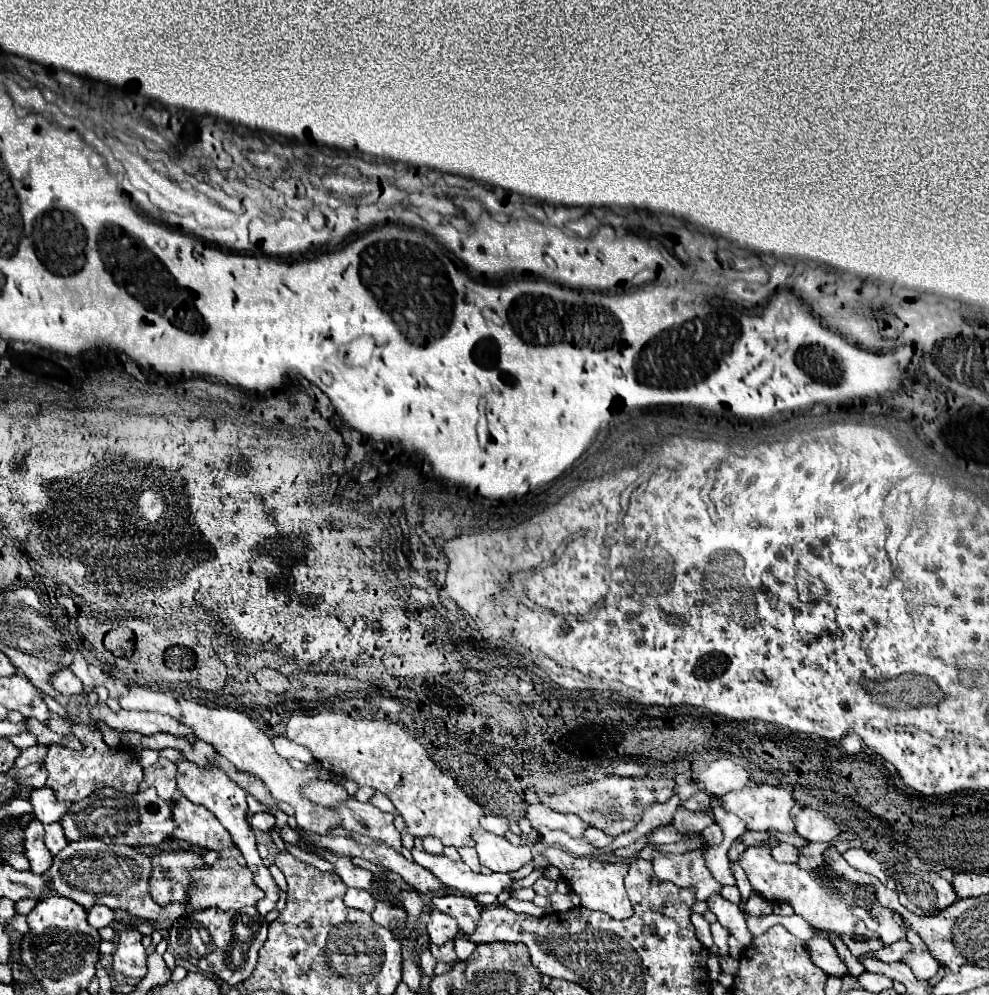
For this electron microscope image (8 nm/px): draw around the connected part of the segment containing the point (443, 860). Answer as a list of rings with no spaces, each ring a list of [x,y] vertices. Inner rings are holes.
[[[412,848],[410,850],[416,864],[428,868],[434,876],[440,878],[440,882],[452,890],[458,890],[460,894],[480,894],[480,892],[490,892],[490,894],[500,894],[510,882],[512,878],[508,878],[508,874],[474,874],[462,860],[454,862],[450,860],[446,854],[430,854],[426,850],[418,850]]]

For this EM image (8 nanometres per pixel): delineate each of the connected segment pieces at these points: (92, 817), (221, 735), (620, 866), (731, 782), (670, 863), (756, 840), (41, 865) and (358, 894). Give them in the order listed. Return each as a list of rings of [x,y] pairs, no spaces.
[[[102,788],[102,790],[94,790],[84,800],[74,802],[72,808],[62,816],[60,826],[64,828],[64,836],[70,842],[96,838],[96,840],[102,840],[104,844],[158,846],[164,840],[168,840],[168,836],[174,830],[170,806],[172,804],[162,800],[154,788],[136,792],[136,794],[124,794],[112,788]]]
[[[180,700],[180,708],[182,708],[182,718],[180,718],[180,722],[192,726],[194,732],[196,732],[196,736],[198,736],[202,742],[210,744],[220,756],[228,758],[238,770],[246,770],[246,772],[252,772],[252,774],[256,774],[258,778],[262,778],[264,784],[268,786],[270,794],[272,794],[278,802],[286,802],[286,804],[290,804],[290,806],[296,810],[298,828],[302,828],[302,830],[312,830],[314,834],[326,834],[330,828],[334,828],[334,826],[338,824],[338,818],[336,818],[330,810],[326,810],[326,808],[322,808],[322,806],[318,806],[318,804],[312,804],[310,800],[306,800],[306,798],[300,794],[300,788],[302,788],[308,780],[318,778],[316,772],[314,772],[314,768],[312,768],[312,764],[310,764],[310,768],[304,770],[304,772],[292,770],[292,766],[288,764],[288,760],[276,754],[276,750],[274,750],[274,746],[272,746],[272,740],[270,740],[264,732],[260,732],[260,730],[252,724],[252,720],[250,720],[248,716],[244,716],[244,714],[240,714],[238,710],[232,710],[232,708],[208,708],[208,706],[200,706],[200,704],[192,702],[192,700]]]
[[[548,846],[542,850],[542,856],[550,866],[556,866],[562,872],[562,878],[570,886],[570,890],[580,898],[580,906],[588,910],[600,910],[610,914],[612,918],[630,918],[632,916],[632,904],[628,900],[626,888],[624,888],[624,876],[628,872],[626,862],[604,862],[598,858],[586,858],[586,856],[572,856],[570,852],[562,850],[560,846]]]
[[[716,760],[708,770],[698,774],[696,782],[700,782],[700,788],[708,794],[720,798],[730,790],[744,788],[748,784],[748,772],[730,760]]]
[[[702,849],[683,854],[655,852],[651,862],[660,880],[672,880],[682,888],[696,886],[698,900],[708,900],[712,894],[720,892],[720,882],[708,872]]]
[[[746,830],[740,838],[736,838],[736,842],[740,842],[740,844],[744,844],[744,846],[776,846],[776,844],[780,844],[778,842],[778,838],[776,836],[768,836],[768,834],[760,834],[760,832],[750,832],[750,830]]]
[[[32,820],[24,828],[24,856],[30,862],[30,870],[34,874],[46,872],[46,868],[52,864],[52,854],[44,846],[44,826],[40,820]]]
[[[348,888],[346,896],[344,896],[344,904],[350,908],[358,908],[362,912],[372,912],[376,906],[374,896],[368,890],[360,890],[360,888]]]

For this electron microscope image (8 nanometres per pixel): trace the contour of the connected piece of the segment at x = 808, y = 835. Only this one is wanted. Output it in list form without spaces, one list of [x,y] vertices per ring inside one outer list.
[[[804,808],[796,818],[796,830],[808,840],[808,842],[830,842],[836,838],[838,828],[820,812],[814,812],[810,808]]]

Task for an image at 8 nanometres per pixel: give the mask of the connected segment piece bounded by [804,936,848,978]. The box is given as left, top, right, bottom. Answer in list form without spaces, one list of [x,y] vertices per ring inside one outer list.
[[[814,936],[810,938],[806,944],[804,944],[808,956],[812,958],[812,962],[822,968],[826,974],[832,974],[832,976],[846,976],[848,974],[848,968],[844,966],[844,962],[836,956],[836,950],[832,946],[832,942],[828,938],[822,938],[822,936]]]

